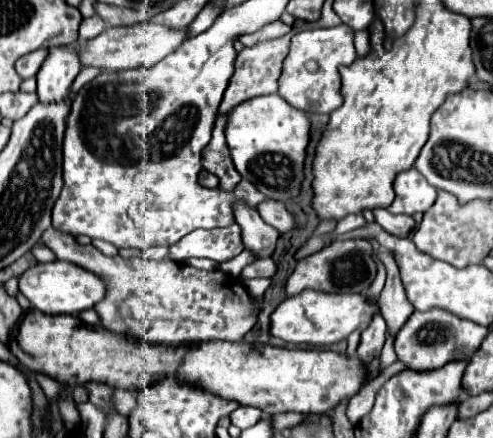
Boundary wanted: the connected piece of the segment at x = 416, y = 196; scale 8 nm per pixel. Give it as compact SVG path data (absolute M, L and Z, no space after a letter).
M409 169L397 175L393 189L395 189L395 201L389 207L391 213L405 213L405 215L425 213L437 197L437 189L433 189L433 185L429 185L417 169Z

